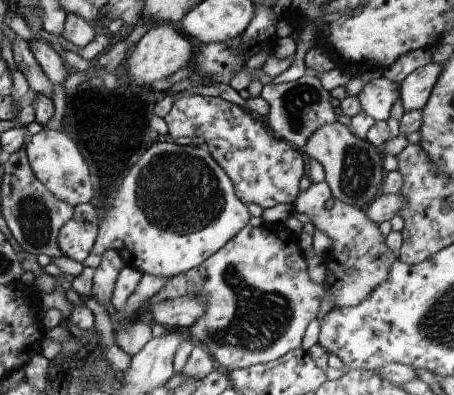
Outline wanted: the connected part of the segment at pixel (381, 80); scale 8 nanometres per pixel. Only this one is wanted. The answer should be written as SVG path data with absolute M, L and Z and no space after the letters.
M381 76L372 79L357 94L363 111L373 116L376 121L387 121L390 117L390 108L400 98L400 85Z

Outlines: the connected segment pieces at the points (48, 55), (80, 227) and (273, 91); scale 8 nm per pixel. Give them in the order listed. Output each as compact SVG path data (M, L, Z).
M33 38L29 41L31 51L43 68L44 74L54 84L64 83L69 76L66 66L62 62L62 57L57 53L56 47L47 42L44 38Z
M90 203L75 206L72 218L60 228L57 243L62 255L83 263L93 249L99 231L99 218Z
M308 71L301 78L292 82L268 83L263 86L261 96L270 105L269 113L265 117L268 128L274 136L284 139L298 148L304 147L312 133L319 127L337 120L337 102L330 95L330 91L322 86L314 72Z

